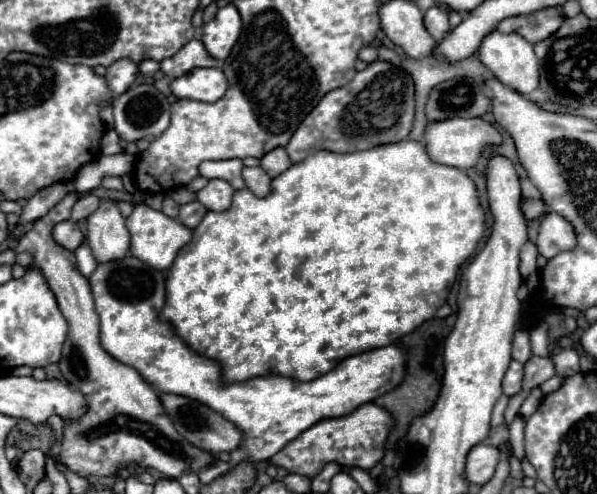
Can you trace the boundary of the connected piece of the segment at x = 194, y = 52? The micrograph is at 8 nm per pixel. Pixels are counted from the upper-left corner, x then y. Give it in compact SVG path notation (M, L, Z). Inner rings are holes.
M188 41L178 53L164 59L160 63L160 69L170 77L180 77L196 67L216 67L218 61L204 49L202 41Z

